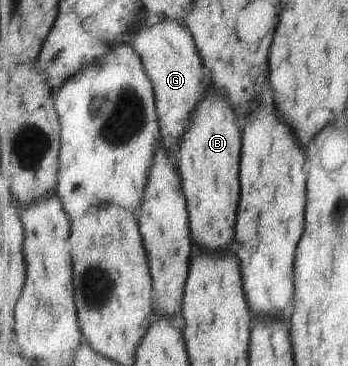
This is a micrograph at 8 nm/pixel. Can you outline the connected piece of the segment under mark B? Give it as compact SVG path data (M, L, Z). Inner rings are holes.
M215 93L201 105L201 113L195 117L195 125L191 125L191 133L187 133L187 141L183 141L183 149L179 151L179 169L191 213L193 243L205 253L227 249L235 241L237 207L241 195L239 155L241 129L237 125L235 111Z

